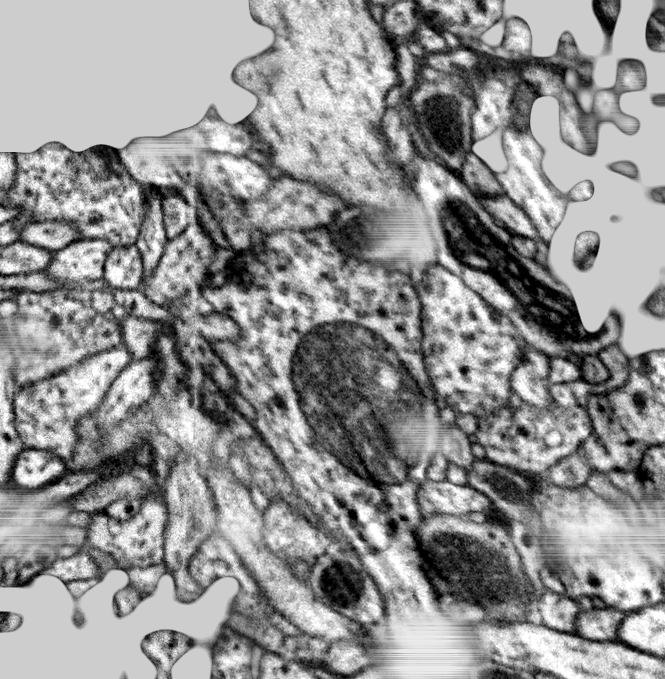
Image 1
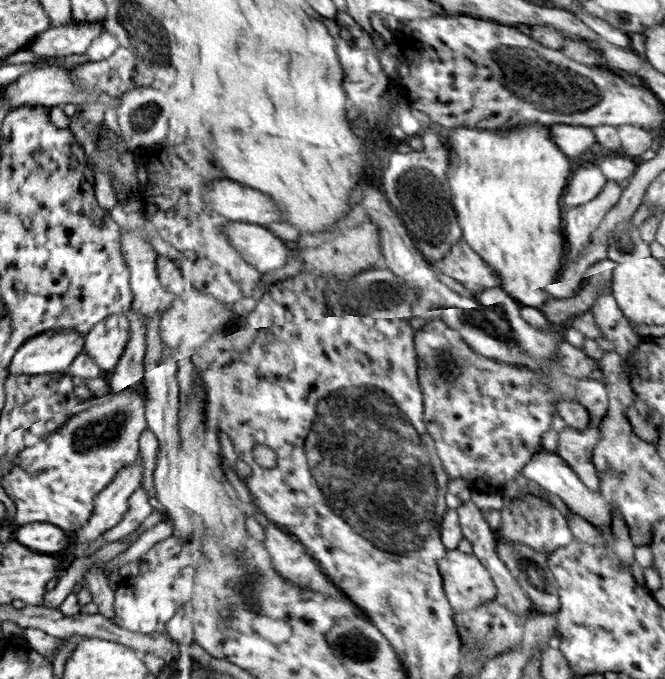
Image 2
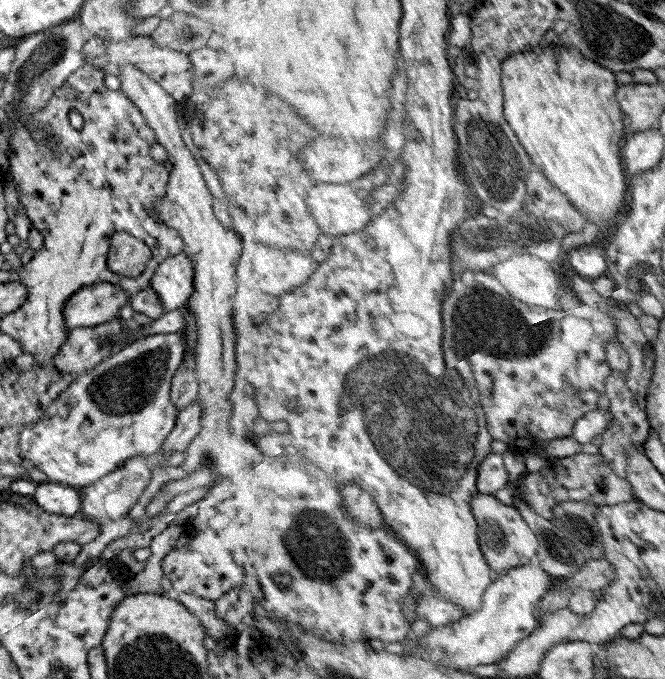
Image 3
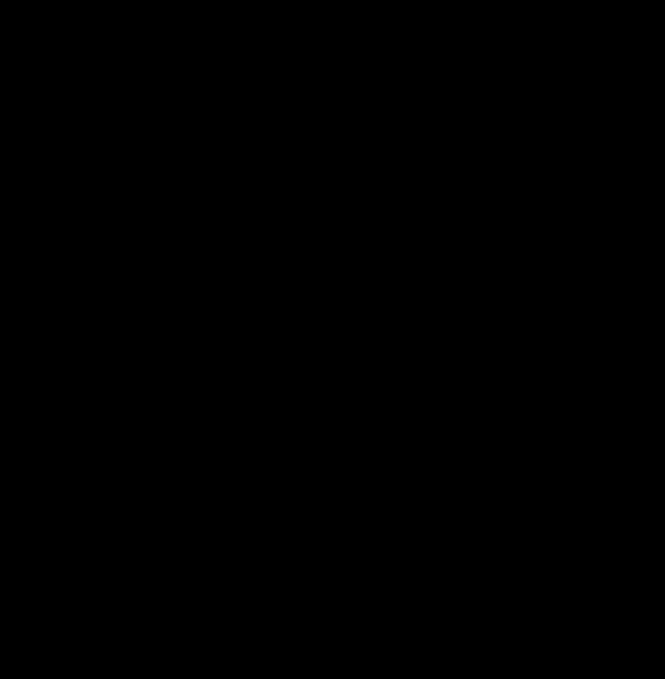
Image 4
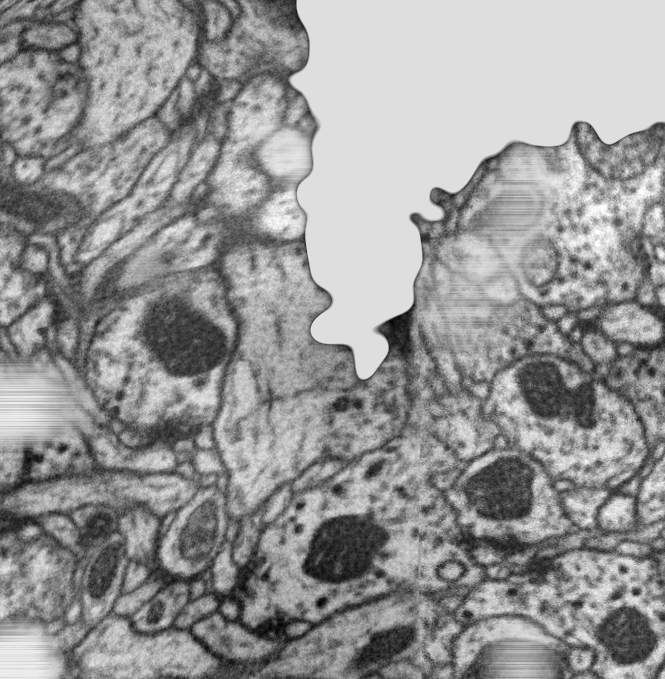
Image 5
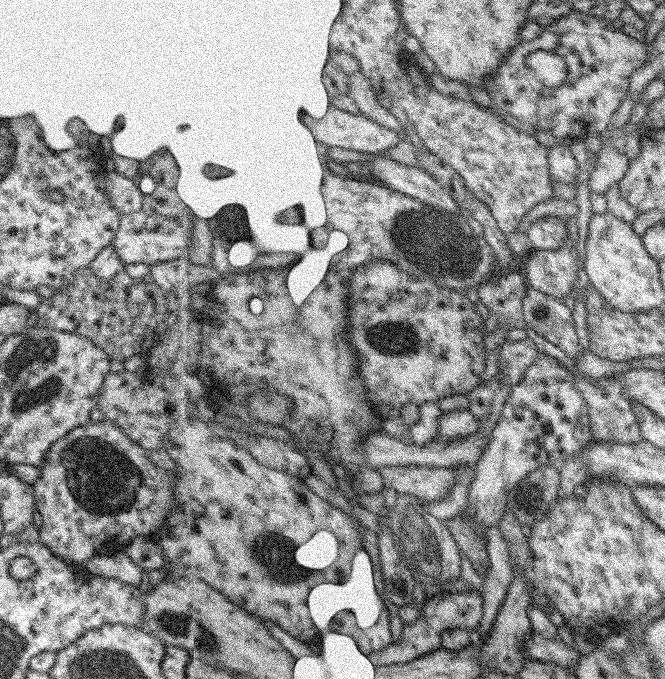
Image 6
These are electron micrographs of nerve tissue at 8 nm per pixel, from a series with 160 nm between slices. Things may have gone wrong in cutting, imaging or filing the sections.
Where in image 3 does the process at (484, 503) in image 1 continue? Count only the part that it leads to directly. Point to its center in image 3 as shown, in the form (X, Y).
(509, 544)

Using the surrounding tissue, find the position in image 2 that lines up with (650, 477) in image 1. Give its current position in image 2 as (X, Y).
(656, 546)

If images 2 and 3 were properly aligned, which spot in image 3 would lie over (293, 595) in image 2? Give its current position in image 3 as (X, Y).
(354, 552)

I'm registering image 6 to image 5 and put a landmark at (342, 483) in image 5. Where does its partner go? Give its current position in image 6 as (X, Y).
(265, 482)

